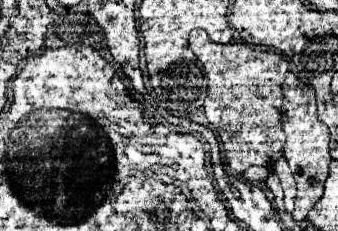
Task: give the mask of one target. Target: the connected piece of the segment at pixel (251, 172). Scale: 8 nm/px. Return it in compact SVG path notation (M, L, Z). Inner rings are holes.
M250 166L244 172L244 178L250 182L266 182L268 174L270 174L270 168L266 168L266 166Z

